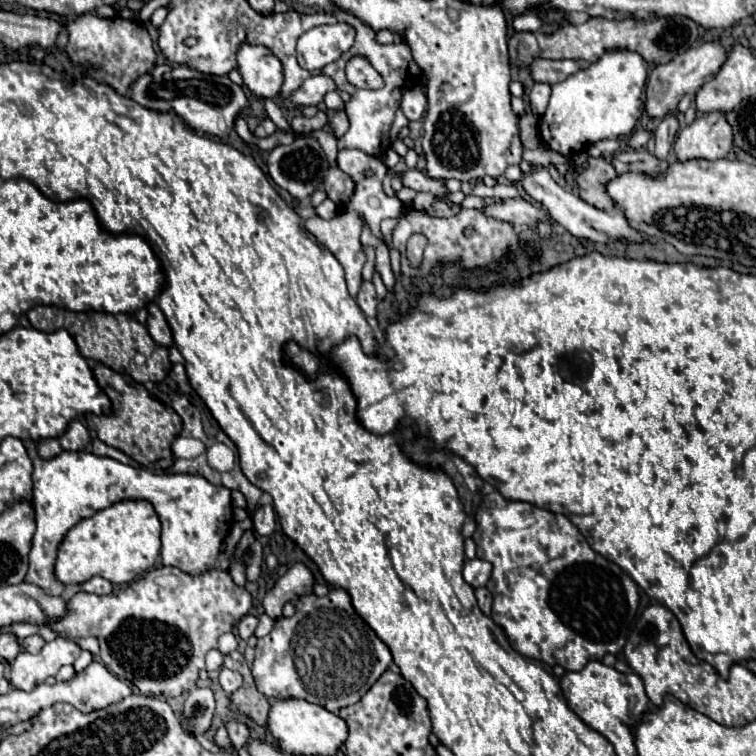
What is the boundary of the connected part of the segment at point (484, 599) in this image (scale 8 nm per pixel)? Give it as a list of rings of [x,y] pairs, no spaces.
[[[477,587],[475,589],[475,595],[477,595],[477,601],[479,601],[479,609],[489,615],[491,613],[491,603],[493,603],[493,597],[491,593],[485,589],[485,587]]]

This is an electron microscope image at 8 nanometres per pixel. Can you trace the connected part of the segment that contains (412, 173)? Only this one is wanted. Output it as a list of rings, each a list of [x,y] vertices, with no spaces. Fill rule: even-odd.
[[[409,169],[405,173],[399,173],[401,181],[405,187],[413,189],[413,191],[429,191],[429,193],[435,193],[435,195],[445,195],[445,187],[443,187],[443,181],[437,181],[437,179],[431,179],[429,175],[421,173],[419,169]]]

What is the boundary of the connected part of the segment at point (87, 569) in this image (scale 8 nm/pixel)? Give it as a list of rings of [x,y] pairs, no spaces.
[[[119,501],[93,517],[81,519],[59,545],[55,561],[55,577],[63,585],[79,585],[95,575],[111,583],[131,583],[149,571],[159,555],[161,523],[151,503],[147,501]]]

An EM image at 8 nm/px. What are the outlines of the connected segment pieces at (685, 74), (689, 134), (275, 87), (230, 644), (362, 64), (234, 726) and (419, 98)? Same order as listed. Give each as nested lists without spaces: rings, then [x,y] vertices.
[[[713,41],[713,43],[703,43],[699,47],[691,47],[689,51],[677,55],[673,61],[669,61],[667,65],[657,65],[651,73],[649,73],[649,79],[647,79],[647,91],[645,91],[645,113],[651,117],[651,119],[661,119],[669,113],[675,113],[677,109],[677,103],[681,101],[681,97],[685,93],[697,93],[697,89],[711,81],[717,71],[721,69],[721,65],[725,63],[725,49]]]
[[[723,113],[697,117],[691,125],[677,133],[673,151],[677,161],[689,159],[721,159],[733,147],[733,131]]]
[[[239,45],[237,71],[243,77],[243,85],[257,97],[279,95],[283,83],[281,61],[261,45]]]
[[[225,633],[221,639],[219,639],[219,651],[223,653],[231,653],[237,649],[237,637],[233,633]]]
[[[353,57],[347,63],[345,71],[347,71],[349,83],[355,85],[355,87],[365,87],[365,89],[379,89],[379,87],[383,87],[381,75],[363,57]]]
[[[229,721],[227,723],[227,731],[229,731],[229,737],[231,737],[231,743],[235,749],[241,749],[247,745],[249,741],[249,729],[245,723],[241,721]]]
[[[419,87],[405,91],[405,95],[401,99],[401,111],[405,113],[405,117],[409,121],[421,119],[425,113],[425,107],[427,107],[427,97],[423,95],[423,91]]]

